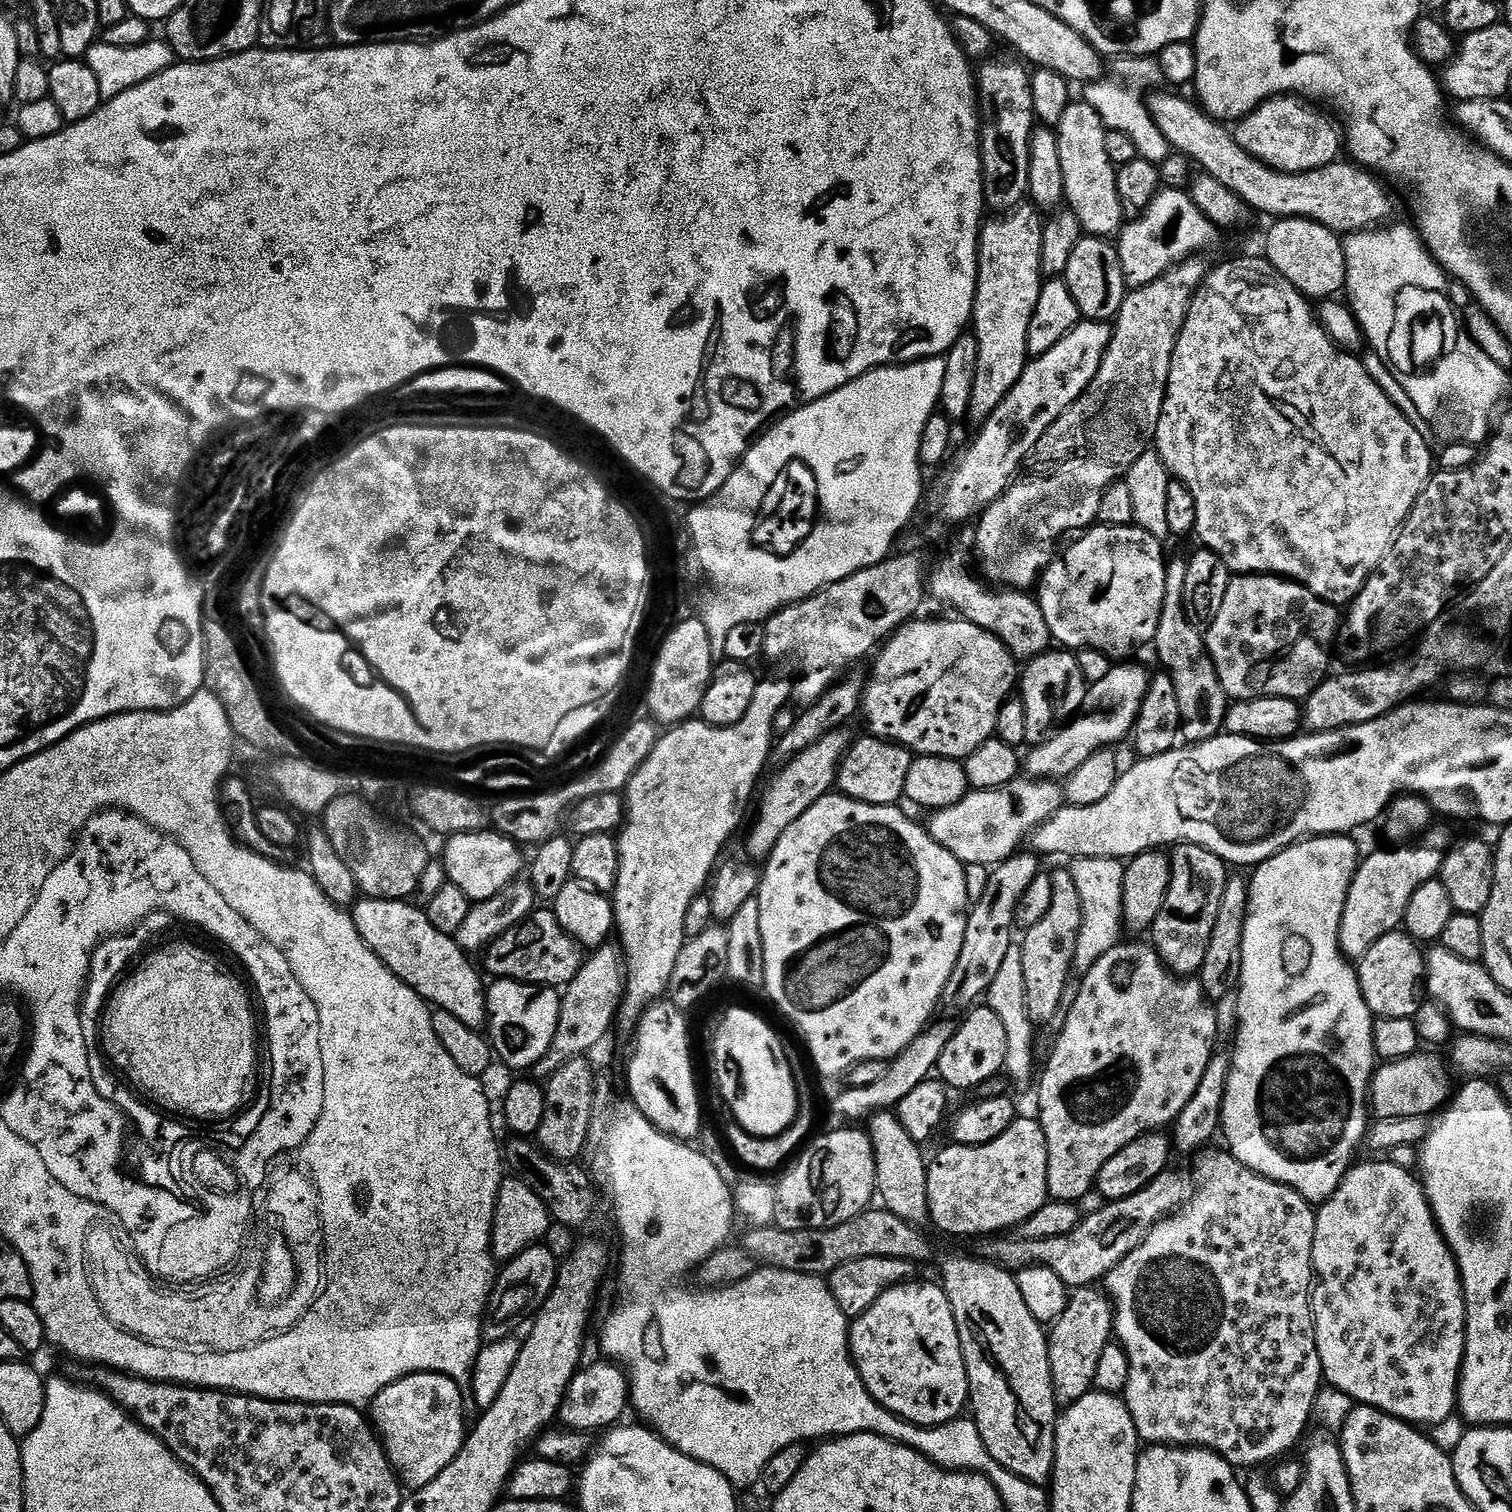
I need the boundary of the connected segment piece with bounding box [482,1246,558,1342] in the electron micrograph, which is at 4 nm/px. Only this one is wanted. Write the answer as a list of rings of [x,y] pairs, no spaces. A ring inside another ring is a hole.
[[[530,1246],[526,1252],[520,1252],[516,1258],[516,1263],[518,1263],[516,1266],[514,1266],[515,1264],[508,1264],[504,1266],[504,1269],[502,1269],[501,1272],[499,1269],[498,1282],[499,1285],[501,1282],[504,1286],[503,1288],[500,1288],[500,1286],[493,1287],[492,1295],[488,1298],[488,1308],[482,1321],[482,1336],[485,1341],[500,1341],[511,1335],[513,1333],[513,1329],[521,1323],[522,1320],[520,1319],[522,1319],[523,1316],[529,1315],[528,1317],[531,1317],[533,1313],[539,1309],[540,1305],[548,1299],[548,1295],[552,1289],[552,1284],[556,1281],[558,1260],[557,1257],[552,1255],[550,1248],[545,1246]],[[508,1300],[510,1300],[512,1306],[502,1313],[498,1308],[502,1307]]]

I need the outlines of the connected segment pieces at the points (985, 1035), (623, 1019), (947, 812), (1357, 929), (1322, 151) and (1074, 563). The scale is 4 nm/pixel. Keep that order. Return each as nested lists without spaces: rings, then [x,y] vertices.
[[[987,1006],[972,1008],[963,1019],[965,1020],[961,1022],[960,1029],[949,1038],[948,1045],[945,1046],[944,1044],[940,1048],[940,1056],[935,1071],[938,1073],[939,1079],[949,1089],[976,1087],[979,1089],[988,1081],[995,1081],[1005,1071],[1006,1028],[994,1009]]]
[[[692,718],[669,727],[665,732],[668,733],[665,736],[663,733],[657,739],[651,754],[630,778],[626,789],[628,800],[626,796],[624,829],[622,824],[619,829],[620,840],[615,841],[618,853],[616,883],[611,889],[610,899],[614,932],[620,935],[619,947],[626,961],[626,983],[618,1024],[628,1029],[659,1001],[656,1000],[659,996],[663,997],[667,993],[678,954],[686,943],[687,912],[691,903],[705,891],[709,883],[708,875],[712,867],[713,872],[717,867],[716,859],[724,843],[741,827],[742,820],[730,816],[736,795],[744,802],[750,800],[752,787],[768,764],[768,752],[770,756],[774,748],[772,725],[752,724],[752,720],[748,720],[748,724],[738,721],[729,728],[713,728],[699,718]]]
[[[1017,778],[1011,780],[1005,788],[994,790],[969,791],[954,806],[941,808],[931,813],[932,821],[926,824],[926,831],[938,846],[945,848],[954,859],[965,866],[971,864],[990,864],[997,866],[1021,851],[1020,843],[1031,837],[1037,828],[1061,808],[1065,807],[1065,789],[1054,780],[1037,780],[1035,778]]]
[[[1435,830],[1429,831],[1426,839],[1428,844],[1396,846],[1388,850],[1392,852],[1376,852],[1373,856],[1363,857],[1352,878],[1340,923],[1340,949],[1344,951],[1345,957],[1362,957],[1371,944],[1378,942],[1378,938],[1387,932],[1397,931],[1404,923],[1404,911],[1414,890],[1418,890],[1428,880],[1439,877],[1445,853],[1436,852],[1436,848],[1447,849],[1450,839],[1446,833]]]
[[[1281,95],[1265,101],[1260,107],[1253,109],[1235,125],[1234,135],[1236,141],[1244,150],[1257,160],[1263,161],[1278,172],[1309,172],[1315,168],[1323,168],[1337,159],[1336,144],[1332,140],[1341,139],[1342,132],[1335,128],[1326,117],[1316,117],[1303,99],[1295,95]]]
[[[1093,526],[1072,542],[1064,560],[1063,556],[1053,560],[1038,581],[1040,609],[1053,641],[1068,650],[1096,648],[1113,657],[1120,656],[1116,658],[1127,657],[1124,656],[1127,652],[1143,644],[1151,645],[1156,638],[1166,598],[1168,565],[1160,545],[1161,537],[1151,536],[1139,526]]]

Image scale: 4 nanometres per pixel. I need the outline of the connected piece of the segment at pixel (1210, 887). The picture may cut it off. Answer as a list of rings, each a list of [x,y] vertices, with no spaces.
[[[1198,845],[1173,847],[1170,863],[1172,877],[1168,883],[1164,905],[1154,918],[1150,929],[1150,944],[1169,972],[1180,978],[1192,978],[1199,973],[1202,950],[1207,948],[1208,940],[1212,937],[1212,925],[1230,876],[1229,873],[1216,872],[1213,855]]]

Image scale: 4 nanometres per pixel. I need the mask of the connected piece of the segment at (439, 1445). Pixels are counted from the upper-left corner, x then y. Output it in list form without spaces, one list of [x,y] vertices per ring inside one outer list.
[[[419,1372],[386,1386],[370,1401],[374,1431],[384,1445],[392,1471],[405,1489],[426,1487],[459,1454],[466,1435],[464,1400],[460,1392],[461,1385],[449,1376]]]

